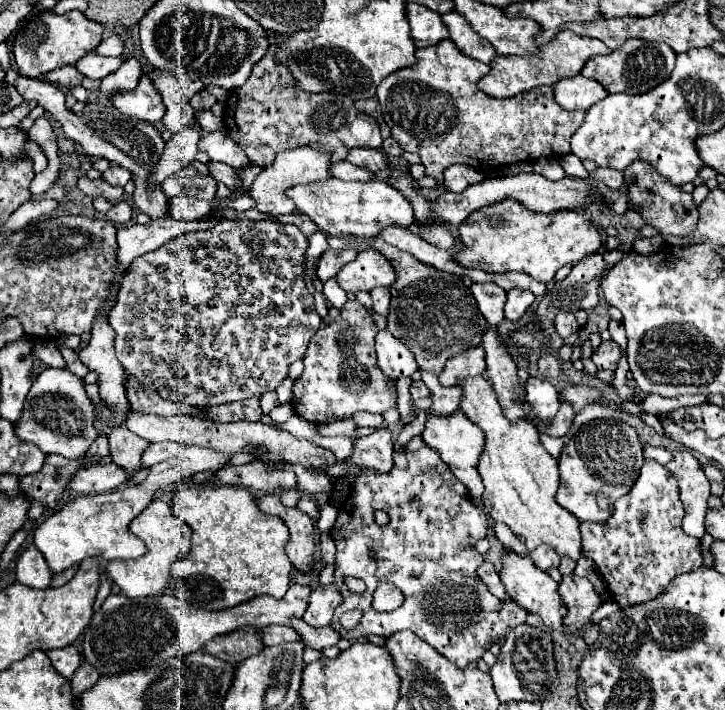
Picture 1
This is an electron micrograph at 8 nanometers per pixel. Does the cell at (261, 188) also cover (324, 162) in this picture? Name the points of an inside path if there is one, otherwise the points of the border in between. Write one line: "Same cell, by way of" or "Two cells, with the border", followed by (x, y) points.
Same cell, by way of (290, 170)

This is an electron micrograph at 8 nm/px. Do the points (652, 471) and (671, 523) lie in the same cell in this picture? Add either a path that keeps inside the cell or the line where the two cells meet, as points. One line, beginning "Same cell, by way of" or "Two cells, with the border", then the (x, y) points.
Same cell, by way of (648, 487), (658, 519)

